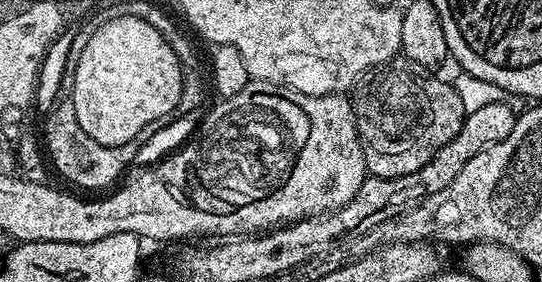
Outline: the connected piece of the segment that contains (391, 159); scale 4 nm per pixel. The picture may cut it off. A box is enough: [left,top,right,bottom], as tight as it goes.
[350,57,468,179]

